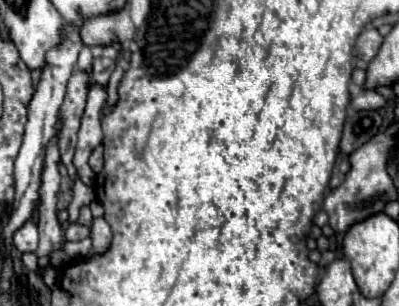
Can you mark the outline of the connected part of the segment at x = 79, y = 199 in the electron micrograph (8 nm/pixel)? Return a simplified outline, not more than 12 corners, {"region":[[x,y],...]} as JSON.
{"region":[[77,176],[68,206],[69,222],[78,220],[80,209],[96,199],[92,188]]}

